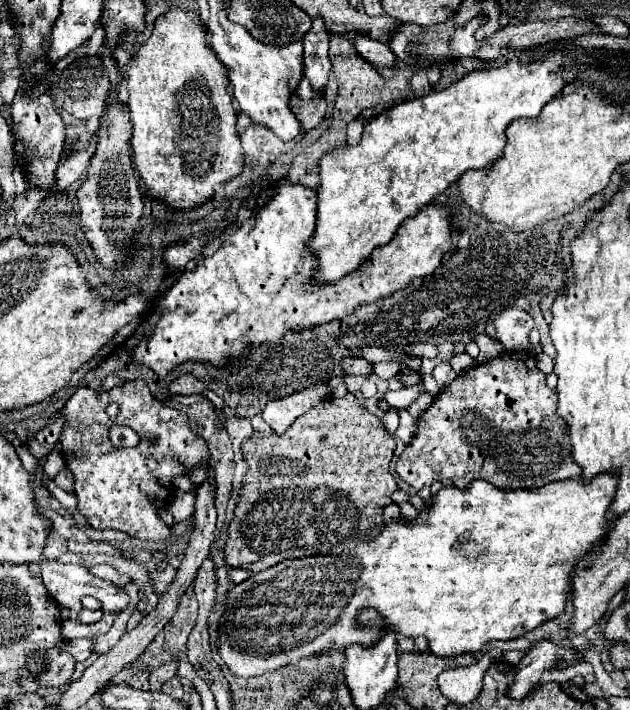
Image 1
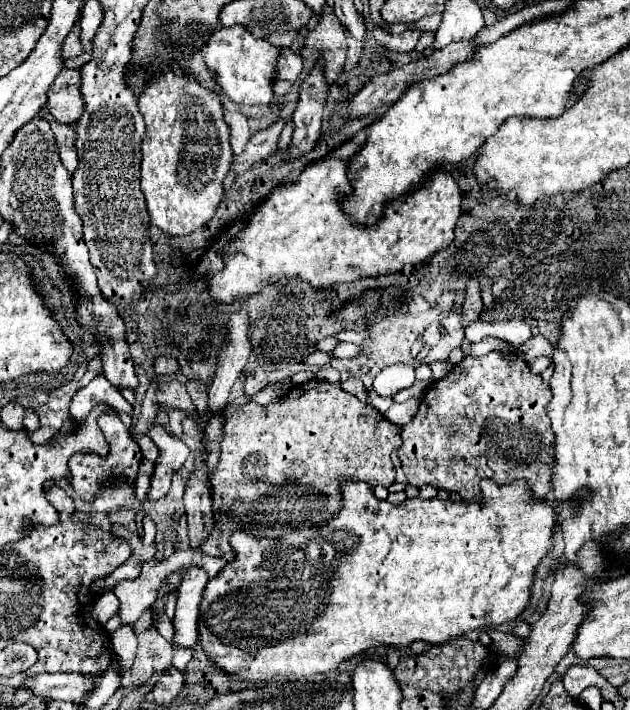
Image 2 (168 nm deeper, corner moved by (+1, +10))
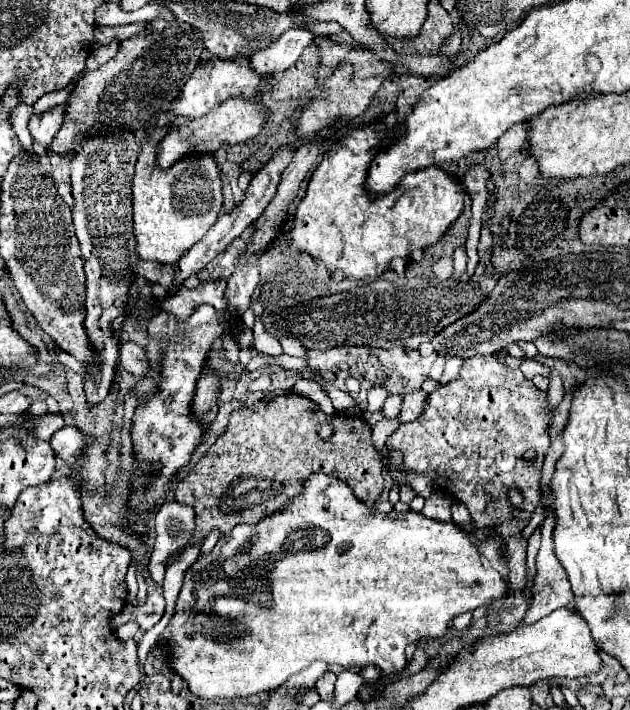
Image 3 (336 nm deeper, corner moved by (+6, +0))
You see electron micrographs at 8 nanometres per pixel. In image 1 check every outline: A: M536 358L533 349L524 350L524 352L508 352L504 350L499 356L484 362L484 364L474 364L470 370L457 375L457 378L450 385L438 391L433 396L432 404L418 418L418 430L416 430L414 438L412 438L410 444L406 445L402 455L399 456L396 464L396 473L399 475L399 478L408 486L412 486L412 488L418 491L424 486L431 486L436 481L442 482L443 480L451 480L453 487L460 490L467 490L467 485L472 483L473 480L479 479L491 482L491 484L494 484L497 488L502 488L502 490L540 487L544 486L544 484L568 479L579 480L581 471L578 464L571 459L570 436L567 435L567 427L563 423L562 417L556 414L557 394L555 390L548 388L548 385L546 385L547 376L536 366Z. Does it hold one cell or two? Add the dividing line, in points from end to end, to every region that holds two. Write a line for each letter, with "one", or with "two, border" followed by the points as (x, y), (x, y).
A: one

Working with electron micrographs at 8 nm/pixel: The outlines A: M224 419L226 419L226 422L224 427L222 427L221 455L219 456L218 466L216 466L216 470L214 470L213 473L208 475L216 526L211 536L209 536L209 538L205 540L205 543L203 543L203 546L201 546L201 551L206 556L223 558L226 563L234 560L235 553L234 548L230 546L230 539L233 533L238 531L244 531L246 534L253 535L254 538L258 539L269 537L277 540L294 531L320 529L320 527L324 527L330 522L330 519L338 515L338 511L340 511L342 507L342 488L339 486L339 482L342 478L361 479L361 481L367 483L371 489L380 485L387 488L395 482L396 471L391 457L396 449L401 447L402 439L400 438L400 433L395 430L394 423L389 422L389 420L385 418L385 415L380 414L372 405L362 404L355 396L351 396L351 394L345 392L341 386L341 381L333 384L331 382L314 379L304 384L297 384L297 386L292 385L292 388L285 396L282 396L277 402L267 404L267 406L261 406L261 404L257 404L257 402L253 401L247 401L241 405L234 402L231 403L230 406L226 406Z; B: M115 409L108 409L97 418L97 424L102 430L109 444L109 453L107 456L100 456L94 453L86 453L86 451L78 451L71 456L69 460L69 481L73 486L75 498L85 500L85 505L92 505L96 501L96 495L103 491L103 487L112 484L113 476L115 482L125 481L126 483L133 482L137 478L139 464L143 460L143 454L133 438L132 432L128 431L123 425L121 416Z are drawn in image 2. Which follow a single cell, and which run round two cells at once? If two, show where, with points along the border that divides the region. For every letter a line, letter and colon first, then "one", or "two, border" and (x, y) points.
A: one
B: one

